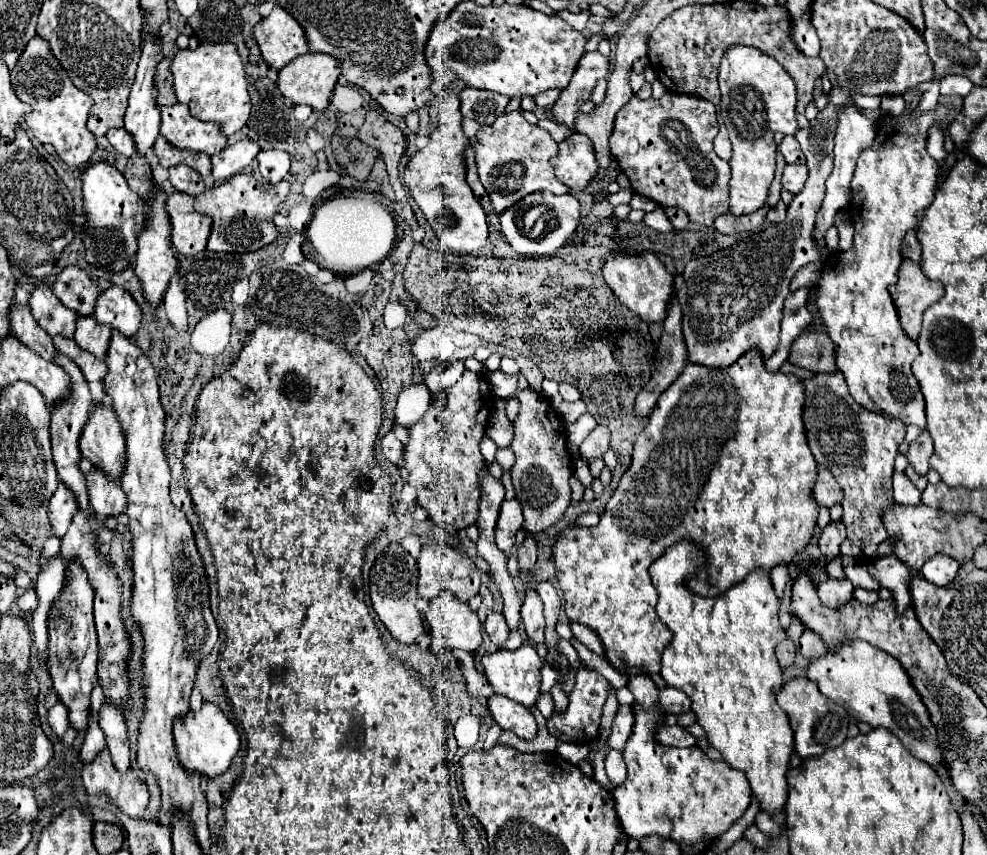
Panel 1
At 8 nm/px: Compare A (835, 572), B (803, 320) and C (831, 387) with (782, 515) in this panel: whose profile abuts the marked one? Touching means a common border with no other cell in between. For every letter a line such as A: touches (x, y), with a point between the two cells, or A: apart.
A: apart
B: touches (768, 370)
C: touches (804, 426)

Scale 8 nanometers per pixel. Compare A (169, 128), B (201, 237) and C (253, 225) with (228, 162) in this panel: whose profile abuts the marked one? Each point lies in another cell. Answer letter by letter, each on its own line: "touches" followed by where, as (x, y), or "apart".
A: touches (219, 151)
B: apart
C: touches (229, 177)

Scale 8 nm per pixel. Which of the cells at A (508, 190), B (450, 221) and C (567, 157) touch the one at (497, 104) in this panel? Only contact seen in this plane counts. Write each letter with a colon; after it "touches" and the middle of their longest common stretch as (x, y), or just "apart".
A: touches (493, 121)
B: touches (459, 106)
C: apart

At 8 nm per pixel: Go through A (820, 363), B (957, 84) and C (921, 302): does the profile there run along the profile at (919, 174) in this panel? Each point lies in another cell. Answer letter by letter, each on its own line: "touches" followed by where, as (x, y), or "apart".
A: touches (833, 346)
B: touches (952, 94)
C: touches (895, 305)

